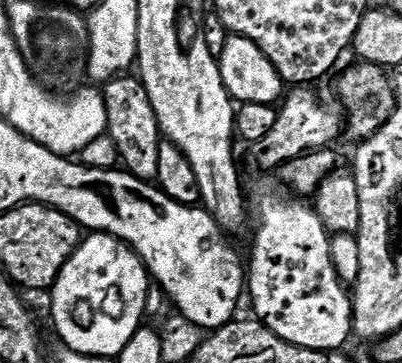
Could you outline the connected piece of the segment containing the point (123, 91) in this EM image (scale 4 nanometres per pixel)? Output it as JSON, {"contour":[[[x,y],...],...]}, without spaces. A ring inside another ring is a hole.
{"contour":[[[121,75],[113,78],[103,86],[108,120],[107,136],[114,139],[118,147],[120,165],[133,173],[140,181],[156,181],[158,175],[158,155],[162,144],[162,134],[150,98],[139,76]]]}

